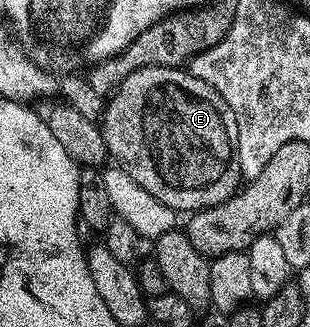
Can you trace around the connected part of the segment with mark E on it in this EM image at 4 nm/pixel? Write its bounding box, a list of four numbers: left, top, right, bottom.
[99,64,243,214]

